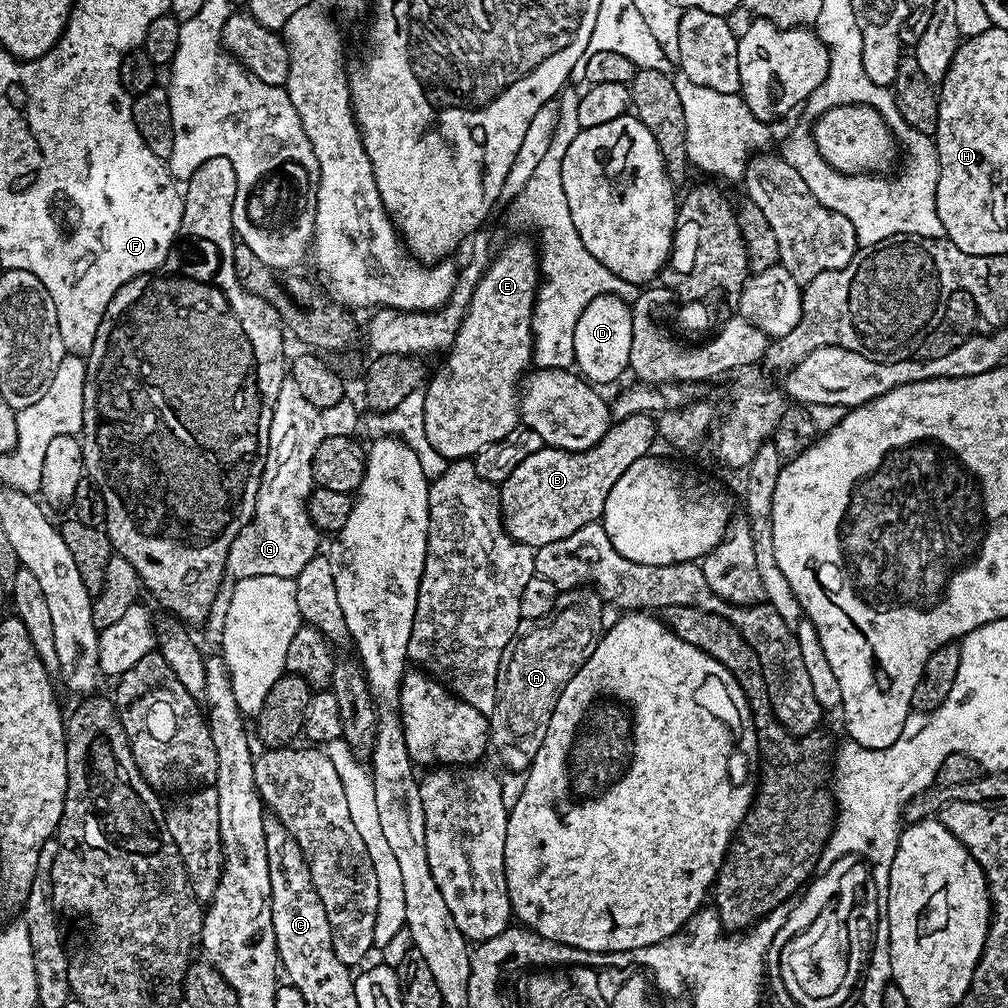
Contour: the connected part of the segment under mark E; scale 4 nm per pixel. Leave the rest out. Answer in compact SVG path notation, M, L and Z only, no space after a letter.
M512 240L500 253L495 253L494 259L489 263L488 268L481 276L481 280L477 284L477 288L470 298L468 309L465 316L461 320L461 326L457 330L450 351L444 357L444 365L437 370L432 376L432 381L423 389L425 394L425 428L426 436L430 440L431 446L438 454L442 455L449 462L453 460L467 460L475 457L477 452L481 452L486 446L490 446L494 442L498 442L514 431L520 424L520 394L522 381L529 371L530 365L533 363L532 350L534 341L532 339L532 311L536 305L536 286L540 283L540 269L538 267L538 248L535 243L532 244L528 240Z

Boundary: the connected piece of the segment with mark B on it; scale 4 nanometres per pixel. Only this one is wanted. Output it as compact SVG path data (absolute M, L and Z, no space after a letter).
M639 412L627 416L625 420L616 420L609 427L606 435L594 446L581 452L567 452L561 448L547 446L538 449L526 462L518 462L514 470L500 489L500 515L504 521L504 529L518 544L529 544L532 549L541 548L550 542L558 542L574 530L582 530L582 526L595 524L603 517L606 498L610 490L614 490L614 482L638 462L638 458L649 455L653 451L652 443L658 440L658 424L647 412Z

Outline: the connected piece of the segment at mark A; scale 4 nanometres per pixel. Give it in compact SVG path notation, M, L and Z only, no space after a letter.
M594 590L587 591L582 593L569 608L561 607L551 618L521 627L516 637L504 648L496 679L496 701L490 717L490 744L494 752L496 748L499 758L507 765L509 771L524 772L532 764L542 746L542 738L546 738L550 718L565 686L583 668L587 658L596 649L596 643L602 635L602 627L600 628L602 601Z

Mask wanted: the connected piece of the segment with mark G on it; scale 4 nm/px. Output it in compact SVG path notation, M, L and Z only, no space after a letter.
M286 378L278 390L274 418L270 426L270 442L260 479L256 509L252 520L234 538L228 551L229 577L236 580L257 576L277 576L293 579L321 551L322 533L315 528L308 513L308 498L312 494L312 455L324 440L324 433L314 426L320 423L320 409L315 408L298 390L295 382Z

